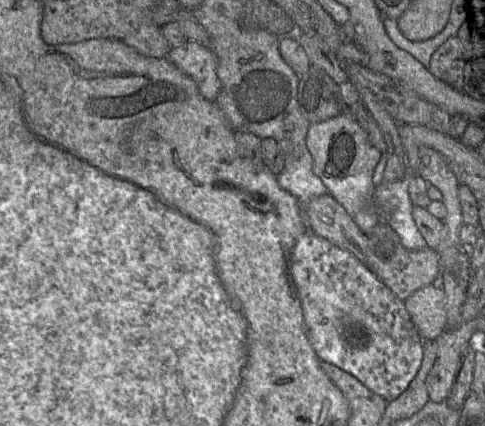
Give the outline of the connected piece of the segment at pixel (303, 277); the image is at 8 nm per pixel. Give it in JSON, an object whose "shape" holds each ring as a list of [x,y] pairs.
{"shape":[[[311,231],[304,233],[293,248],[291,273],[302,305],[304,331],[320,361],[353,375],[386,401],[401,395],[420,369],[424,347],[404,301],[352,253]]]}

